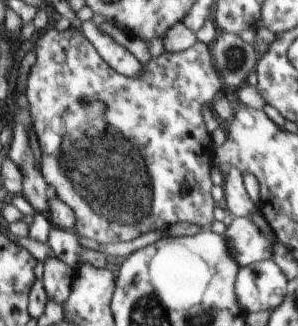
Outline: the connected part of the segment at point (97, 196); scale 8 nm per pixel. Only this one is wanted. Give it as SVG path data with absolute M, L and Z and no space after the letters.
M48 28L35 45L37 47L37 60L35 60L31 69L29 86L27 86L24 94L28 101L32 130L37 135L43 155L40 172L52 192L73 210L76 219L73 232L77 236L86 237L99 244L116 244L135 240L143 234L165 229L179 223L190 223L201 228L212 228L215 223L215 210L219 210L222 202L215 202L215 178L211 178L211 174L215 174L216 167L215 134L207 130L202 111L203 108L210 107L217 96L226 94L227 88L223 85L217 67L214 66L213 52L211 52L210 46L197 41L192 48L185 51L178 51L177 53L165 51L158 58L152 58L147 64L143 65L144 72L141 77L125 77L110 68L99 57L91 42L87 41L82 32L73 32L69 29L57 31L54 28Z

